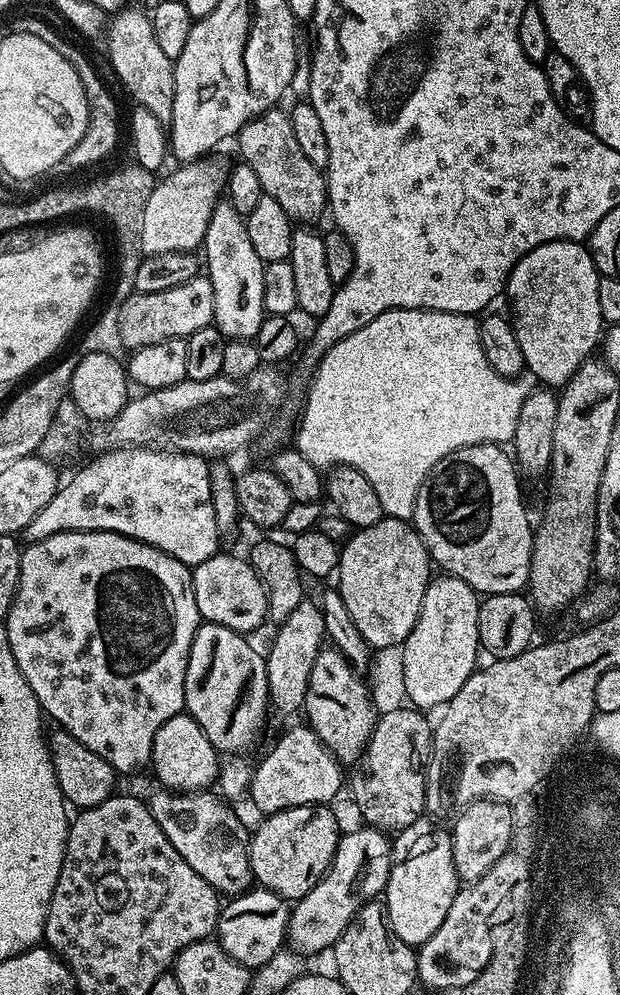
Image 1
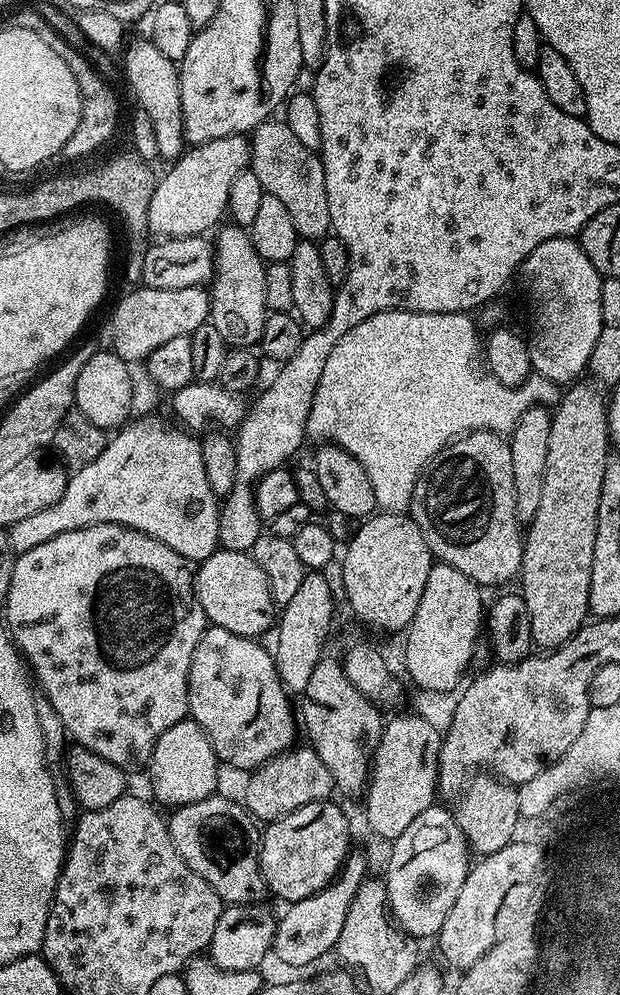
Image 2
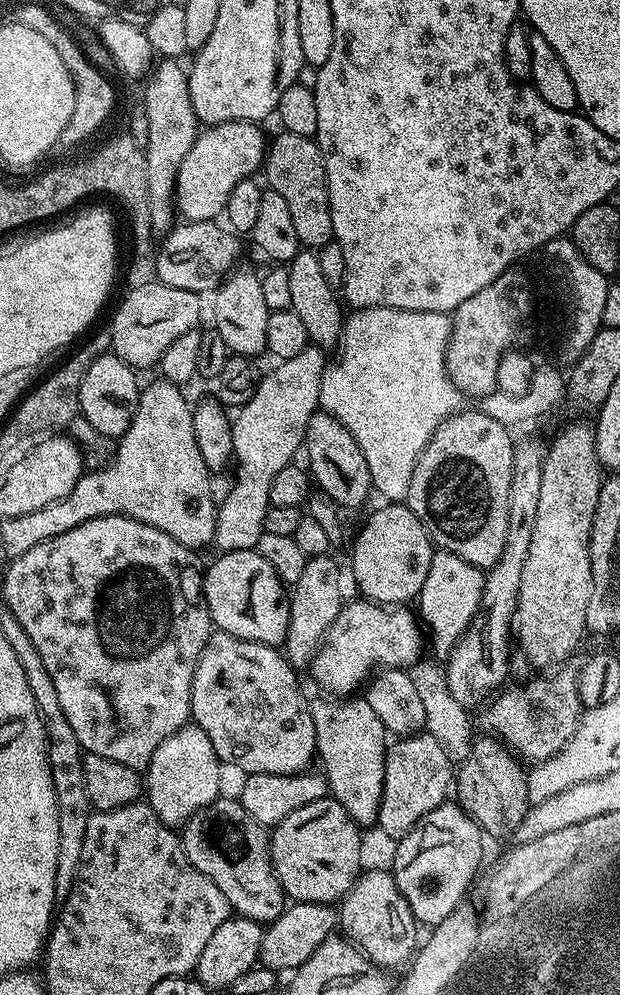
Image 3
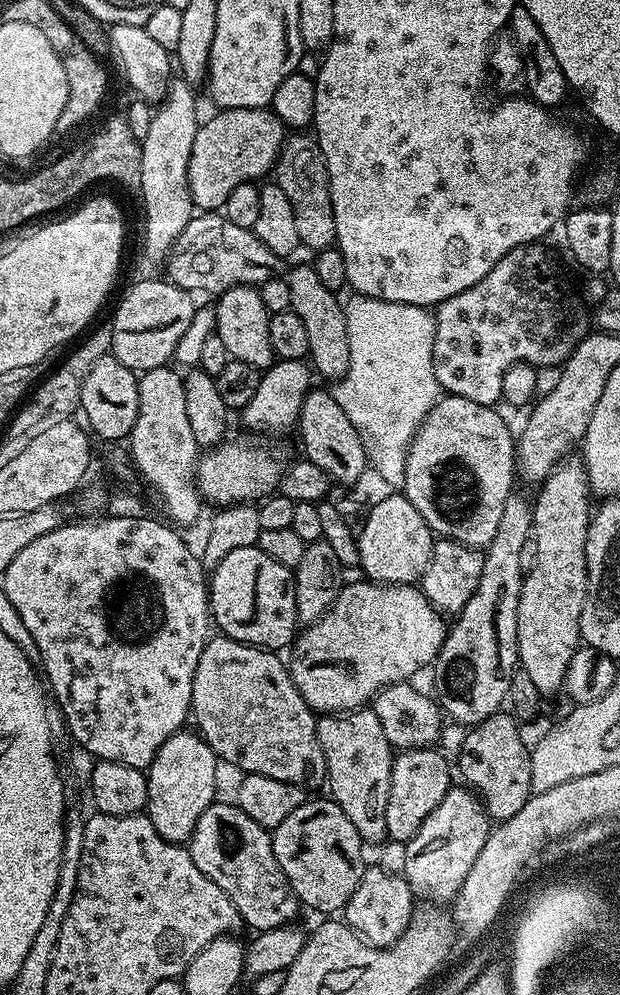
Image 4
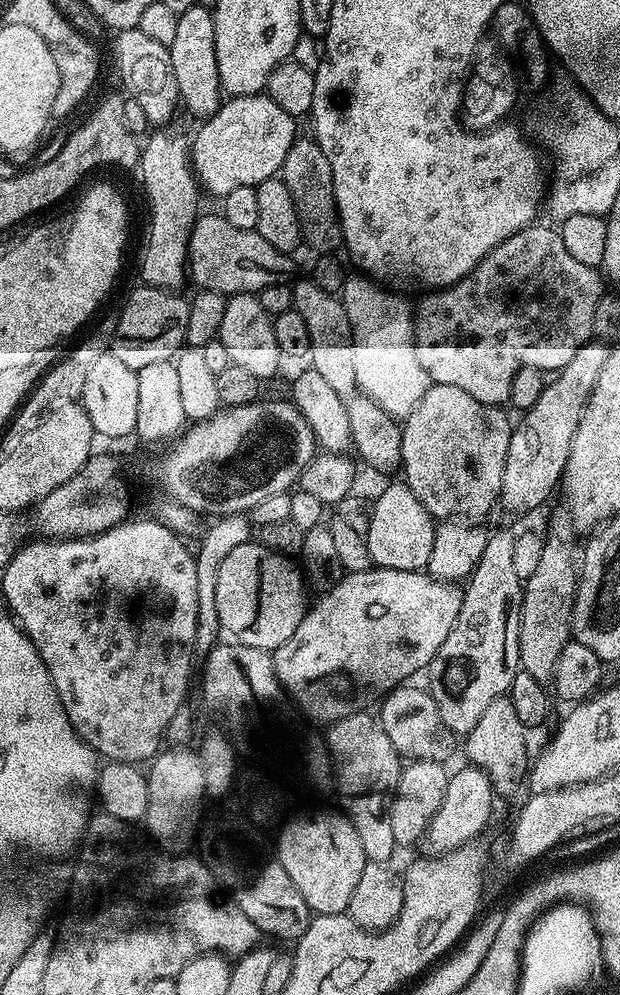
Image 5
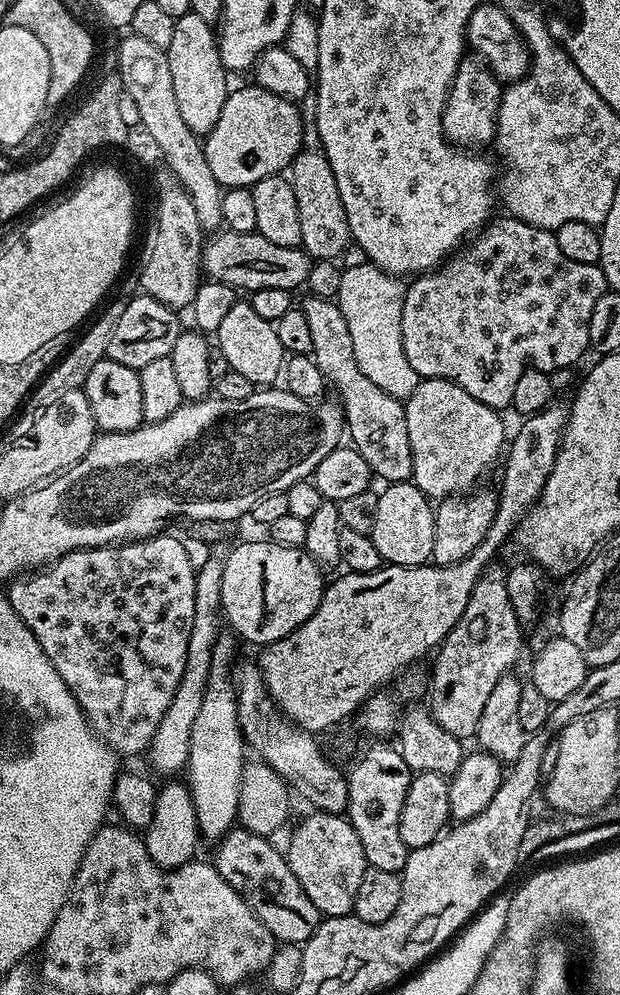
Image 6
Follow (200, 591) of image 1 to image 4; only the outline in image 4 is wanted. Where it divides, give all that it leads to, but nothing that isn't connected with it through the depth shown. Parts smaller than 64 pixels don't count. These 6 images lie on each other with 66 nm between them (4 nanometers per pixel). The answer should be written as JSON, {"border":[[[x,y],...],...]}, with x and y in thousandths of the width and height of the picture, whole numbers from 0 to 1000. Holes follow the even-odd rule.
{"border":[[[416,549],[376,553],[339,575],[339,619],[356,636],[392,647],[434,653],[463,652],[481,638],[477,584],[473,572],[442,565]]]}

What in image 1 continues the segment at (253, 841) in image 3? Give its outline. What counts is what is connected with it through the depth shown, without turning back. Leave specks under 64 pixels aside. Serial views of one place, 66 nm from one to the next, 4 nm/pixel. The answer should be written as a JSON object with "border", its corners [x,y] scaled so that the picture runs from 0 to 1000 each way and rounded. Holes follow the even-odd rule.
{"border":[[[256,794],[245,801],[237,801],[235,807],[242,818],[248,818],[248,826],[261,830],[261,838],[274,842],[274,850],[294,858],[294,862],[332,887],[347,892],[350,897],[385,898],[398,896],[408,891],[406,875],[403,874],[403,862],[400,861],[402,833],[394,833],[394,828],[363,810],[340,795],[321,796],[281,796],[276,794]]]}

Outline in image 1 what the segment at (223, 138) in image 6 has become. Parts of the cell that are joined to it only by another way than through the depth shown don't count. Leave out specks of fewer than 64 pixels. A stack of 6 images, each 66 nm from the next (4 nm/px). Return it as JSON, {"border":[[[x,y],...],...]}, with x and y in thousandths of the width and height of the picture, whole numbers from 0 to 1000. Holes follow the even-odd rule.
{"border":[[[324,159],[290,165],[248,187],[242,203],[235,203],[226,236],[226,251],[234,258],[276,253],[308,254],[327,246],[339,215],[345,215],[348,206],[356,204],[365,189],[365,169],[342,160]]]}

